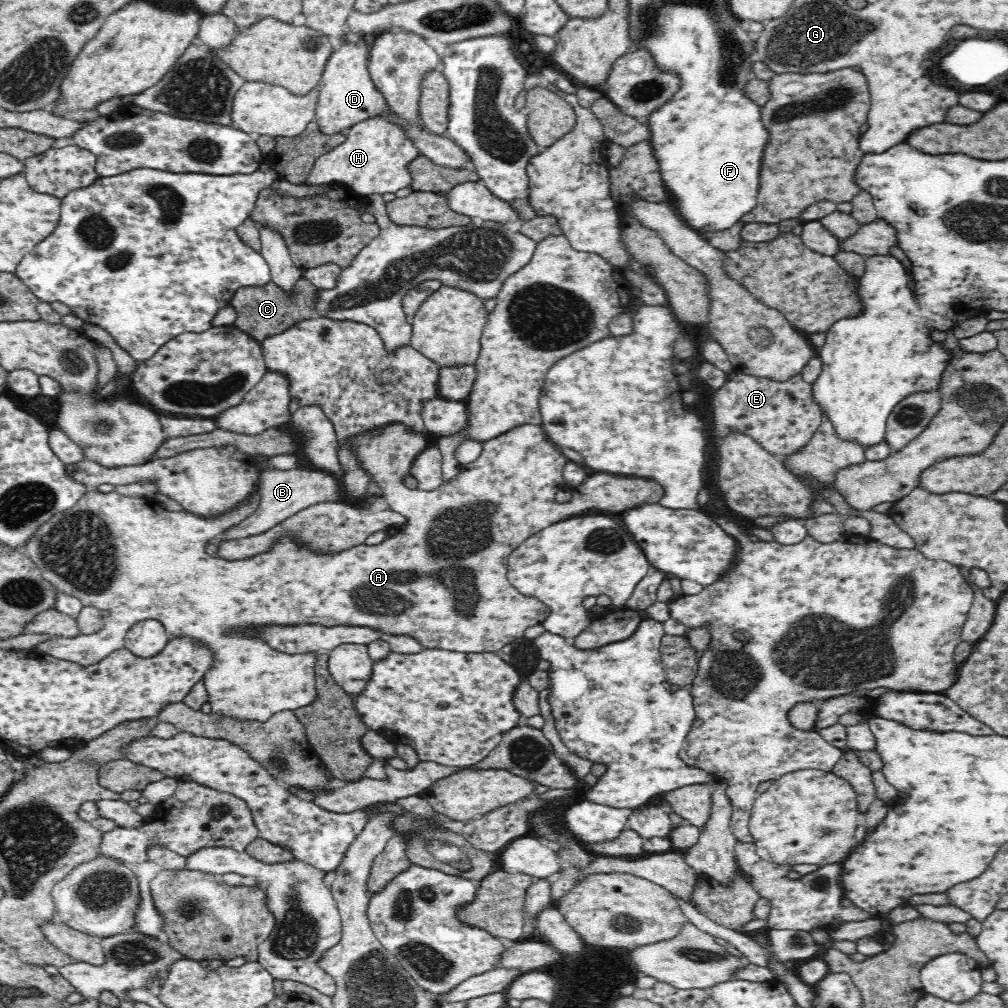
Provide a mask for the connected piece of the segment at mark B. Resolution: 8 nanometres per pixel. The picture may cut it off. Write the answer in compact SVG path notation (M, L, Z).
M308 468L261 471L257 482L257 491L261 498L256 510L237 525L225 530L221 534L222 541L246 538L266 532L270 530L270 527L276 526L279 522L309 506L323 502L334 502L344 498L339 476L326 471L308 470Z

